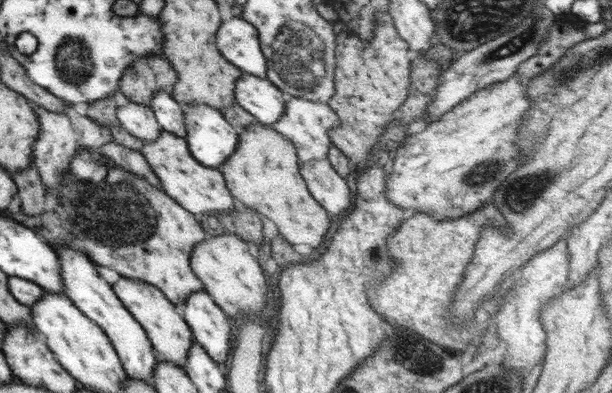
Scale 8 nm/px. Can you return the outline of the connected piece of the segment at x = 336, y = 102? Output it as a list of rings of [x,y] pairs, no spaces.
[[[336,20],[335,32],[335,91],[328,102],[339,123],[336,130],[330,130],[330,140],[359,169],[370,159],[374,144],[384,134],[398,111],[407,101],[411,86],[411,62],[408,58],[408,43],[399,35],[392,21],[380,21],[373,30],[373,37],[363,41]]]

